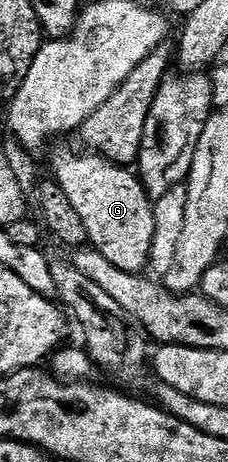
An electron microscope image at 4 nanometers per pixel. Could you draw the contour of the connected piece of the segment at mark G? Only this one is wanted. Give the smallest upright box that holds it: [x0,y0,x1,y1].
[52,147,158,273]

